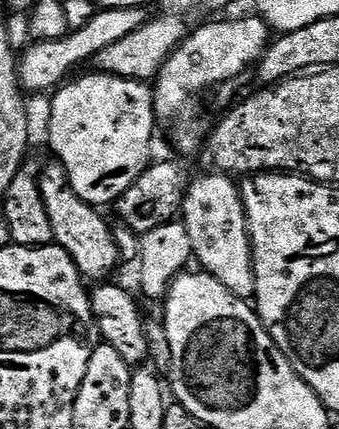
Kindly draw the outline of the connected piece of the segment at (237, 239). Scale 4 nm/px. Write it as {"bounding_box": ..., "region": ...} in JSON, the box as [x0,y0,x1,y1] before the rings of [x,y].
{"bounding_box":[181,173,255,301],"region":[[[203,173],[200,179],[190,180],[187,196],[183,199],[181,222],[189,229],[189,241],[191,242],[191,253],[194,262],[206,274],[217,277],[229,293],[248,301],[255,297],[255,265],[251,257],[251,234],[247,228],[247,214],[243,208],[243,196],[236,180],[230,175],[218,173]]]}

